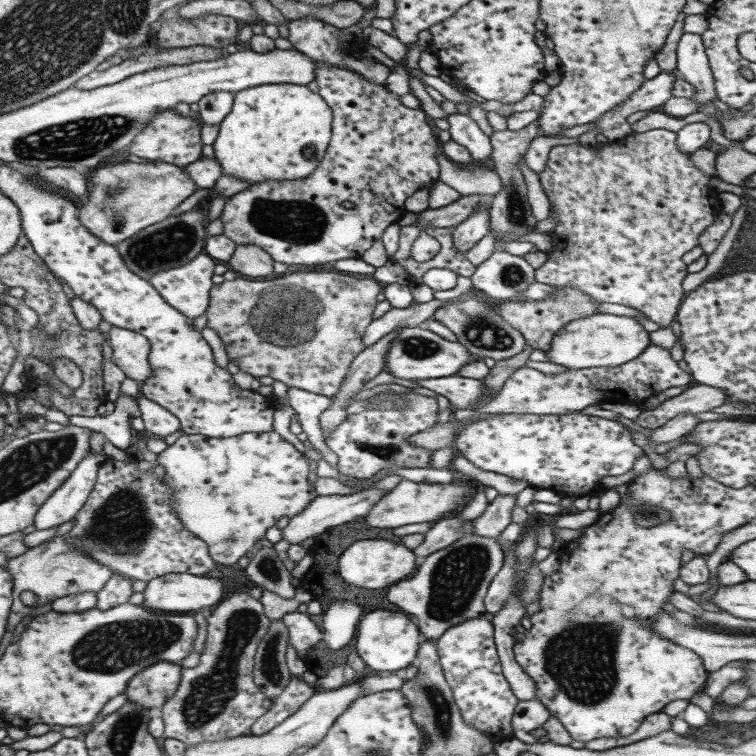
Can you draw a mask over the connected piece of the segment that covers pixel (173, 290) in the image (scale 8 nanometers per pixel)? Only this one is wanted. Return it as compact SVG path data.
M202 252L186 264L156 272L149 281L172 308L176 308L180 315L194 321L208 308L210 289L214 286L212 276L217 263L214 258Z

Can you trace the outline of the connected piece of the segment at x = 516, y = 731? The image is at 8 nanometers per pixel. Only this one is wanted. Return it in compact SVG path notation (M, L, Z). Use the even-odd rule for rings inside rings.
M538 700L518 701L511 722L513 736L526 744L538 743L538 739L532 736L532 730L542 727L550 715Z

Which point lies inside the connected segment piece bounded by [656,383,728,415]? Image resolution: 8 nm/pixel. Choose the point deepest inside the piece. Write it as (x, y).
(698, 398)

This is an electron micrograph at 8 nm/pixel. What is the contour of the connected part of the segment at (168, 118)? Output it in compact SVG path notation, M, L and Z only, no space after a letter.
M175 108L163 111L154 116L152 122L140 131L140 134L129 144L129 152L145 160L162 161L176 166L186 166L200 159L202 155L202 125L198 116L180 117Z

